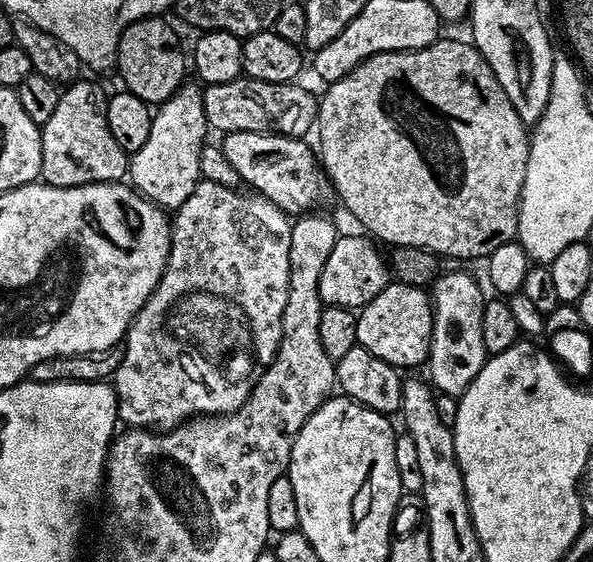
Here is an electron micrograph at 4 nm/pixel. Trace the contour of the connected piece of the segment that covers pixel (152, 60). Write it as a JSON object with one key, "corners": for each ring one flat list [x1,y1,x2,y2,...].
{"corners":[[153,17,134,21,134,25,130,25,124,30,122,37,118,41,115,70,120,71,120,79,124,82,121,84,127,91,134,93,134,97,142,97,142,101,146,101,150,105,159,105,166,102,174,92,185,86,186,83,186,79,184,79,186,51,180,48,180,39,176,36,176,31,166,20,167,18,164,17]]}

